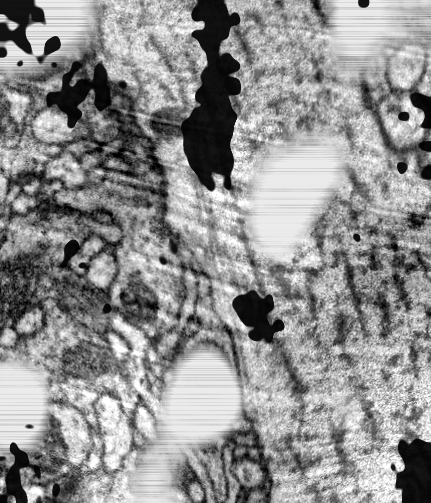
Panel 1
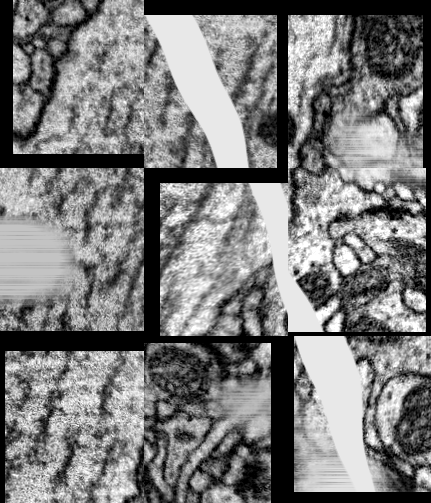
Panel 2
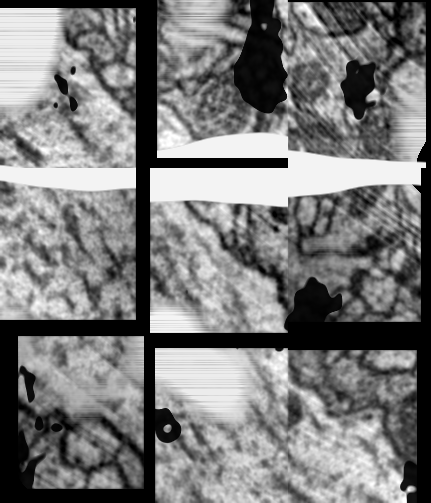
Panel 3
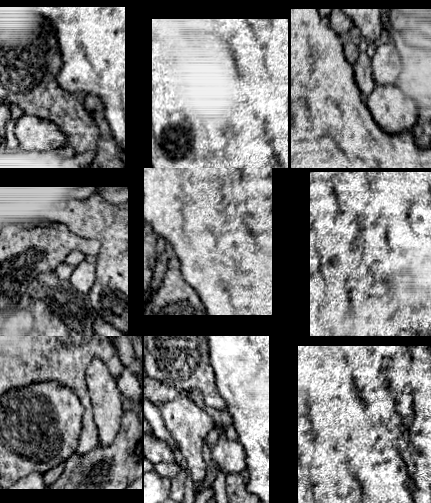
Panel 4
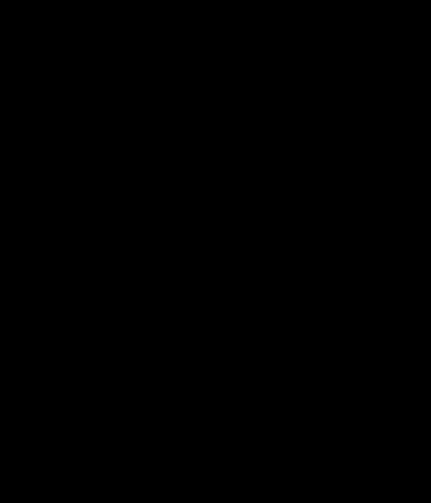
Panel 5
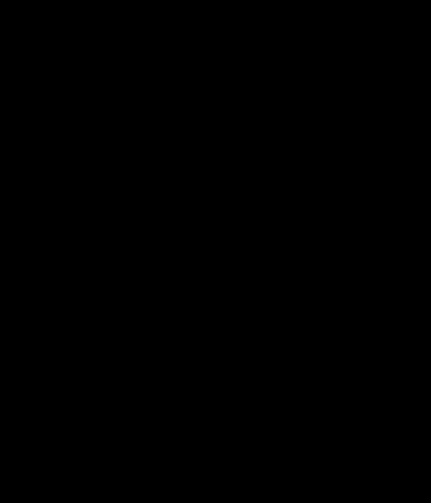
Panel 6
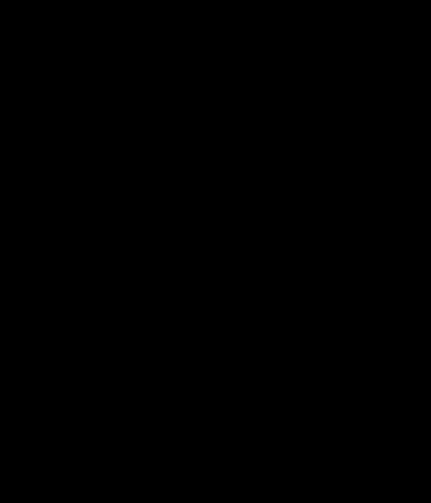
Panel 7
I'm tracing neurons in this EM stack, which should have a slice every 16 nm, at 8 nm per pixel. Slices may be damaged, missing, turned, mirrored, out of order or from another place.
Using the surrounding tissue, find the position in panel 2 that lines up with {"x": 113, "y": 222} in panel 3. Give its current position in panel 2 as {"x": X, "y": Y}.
{"x": 100, "y": 319}

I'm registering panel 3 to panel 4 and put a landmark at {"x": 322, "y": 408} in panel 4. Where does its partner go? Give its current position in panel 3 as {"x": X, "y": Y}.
{"x": 63, "y": 134}

